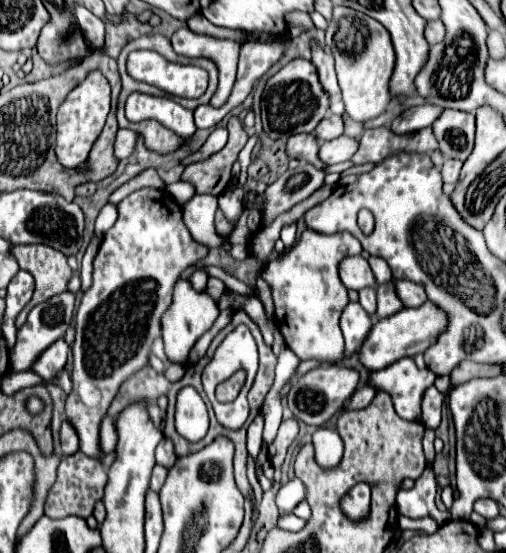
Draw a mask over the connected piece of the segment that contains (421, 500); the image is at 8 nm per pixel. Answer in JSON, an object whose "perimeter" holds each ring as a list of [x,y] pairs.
{"perimeter":[[[428,465],[422,475],[415,481],[413,488],[400,490],[396,496],[398,514],[408,518],[424,518],[432,516],[438,524],[444,524],[450,520],[450,512],[440,512],[436,507],[437,495],[436,475],[432,466]]]}

